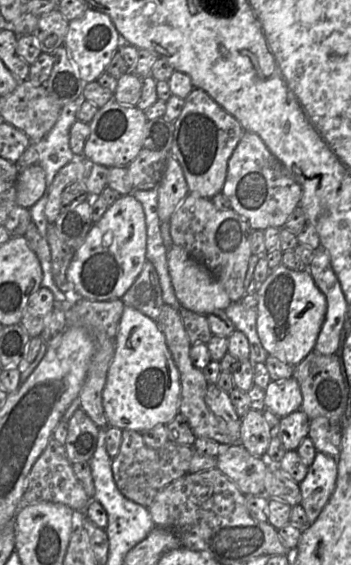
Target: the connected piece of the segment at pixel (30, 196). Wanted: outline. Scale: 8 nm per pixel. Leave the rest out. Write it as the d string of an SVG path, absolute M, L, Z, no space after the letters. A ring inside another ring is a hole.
M39 164L19 168L16 183L17 206L29 209L44 194L46 184L45 171Z

